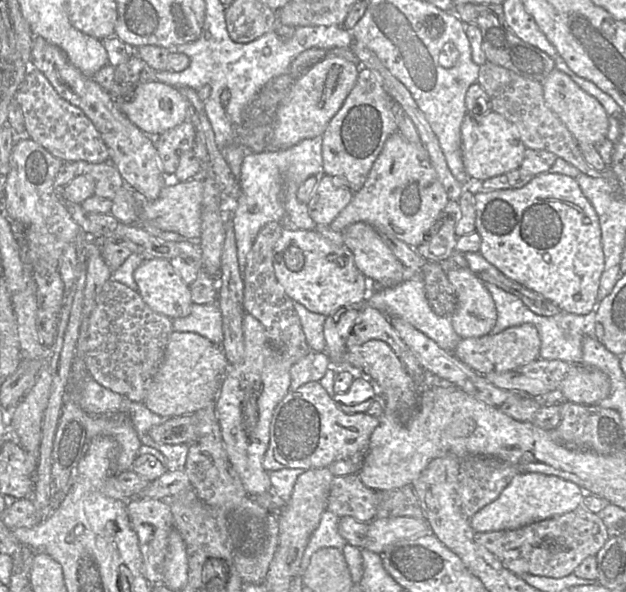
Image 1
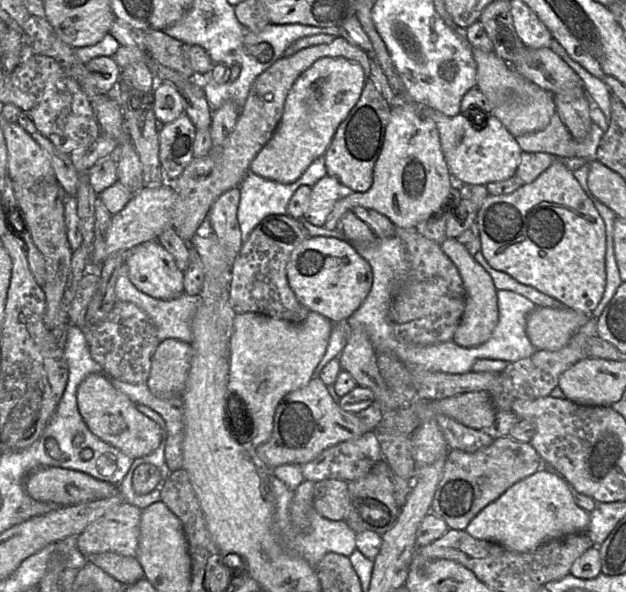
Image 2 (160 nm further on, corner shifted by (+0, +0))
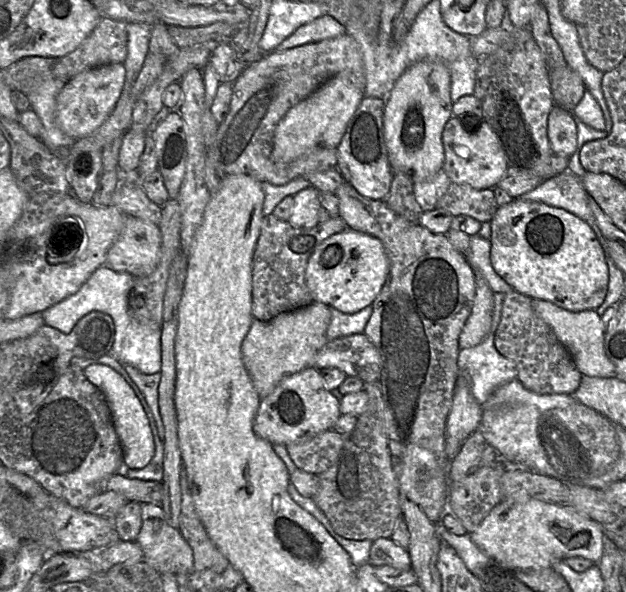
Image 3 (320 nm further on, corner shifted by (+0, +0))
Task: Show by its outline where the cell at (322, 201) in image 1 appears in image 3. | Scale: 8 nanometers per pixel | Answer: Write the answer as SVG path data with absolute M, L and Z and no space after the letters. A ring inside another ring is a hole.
M309 186L293 195L294 205L287 220L295 228L313 228L319 223L320 191Z

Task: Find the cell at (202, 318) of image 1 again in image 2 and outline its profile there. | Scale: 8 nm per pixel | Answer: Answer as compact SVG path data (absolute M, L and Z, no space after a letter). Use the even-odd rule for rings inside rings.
M123 264L120 268L115 284L115 296L119 301L131 302L135 304L148 315L156 328L157 336L160 342L167 338L174 338L189 343L191 342L192 321L195 313L202 303L202 298L200 295L190 296L184 292L180 296L170 300L151 297L138 290L132 284L128 275L128 267L126 264Z

